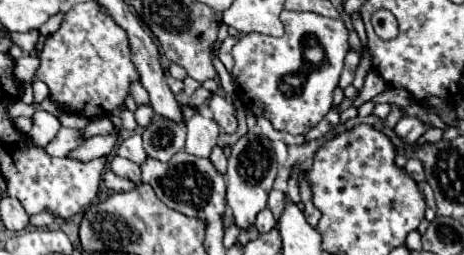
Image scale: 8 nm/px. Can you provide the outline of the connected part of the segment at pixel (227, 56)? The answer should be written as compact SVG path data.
M227 37L223 43L221 43L221 47L219 47L219 59L221 59L221 63L225 65L225 69L227 71L231 71L233 69L233 57L231 57L231 47L237 43L237 39L235 37Z

